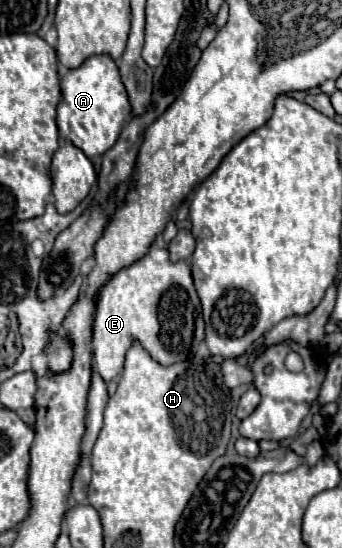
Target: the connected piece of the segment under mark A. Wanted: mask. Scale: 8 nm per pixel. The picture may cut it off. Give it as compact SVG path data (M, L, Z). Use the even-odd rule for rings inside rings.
M109 54L89 56L79 68L67 70L61 78L61 102L57 106L57 126L61 138L81 148L89 158L103 154L117 142L123 124L131 118L131 104L119 68Z

